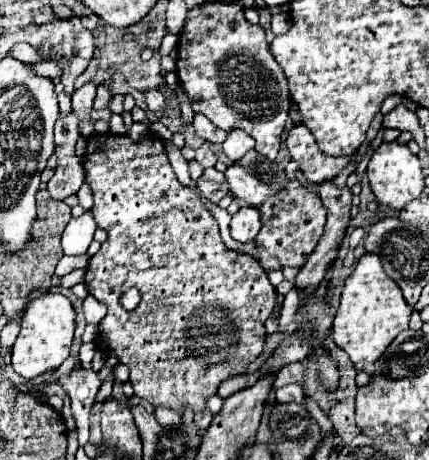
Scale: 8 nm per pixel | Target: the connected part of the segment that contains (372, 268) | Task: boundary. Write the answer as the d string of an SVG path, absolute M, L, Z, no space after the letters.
M367 252L359 258L353 274L345 280L331 338L339 348L349 354L357 370L373 374L373 362L381 358L385 348L395 340L401 330L409 328L411 312L413 308L405 302L399 286L383 272L379 258Z

